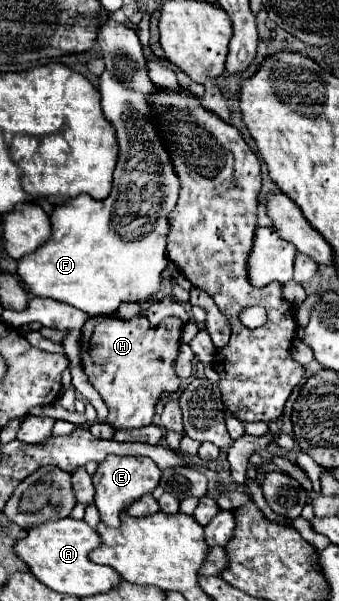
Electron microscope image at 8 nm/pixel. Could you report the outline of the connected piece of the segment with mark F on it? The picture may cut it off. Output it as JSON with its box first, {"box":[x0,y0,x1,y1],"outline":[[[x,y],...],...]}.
{"box":[17,17,181,317],"outline":[[[109,17],[99,29],[99,43],[105,59],[105,71],[99,77],[101,109],[115,127],[119,145],[113,189],[103,201],[79,195],[55,207],[51,239],[35,253],[19,259],[17,265],[27,291],[69,303],[91,317],[113,315],[121,301],[145,303],[157,295],[161,273],[169,263],[165,249],[169,213],[177,205],[181,191],[165,139],[157,133],[155,109],[149,101],[163,87],[149,79],[147,59],[137,33]]]}

